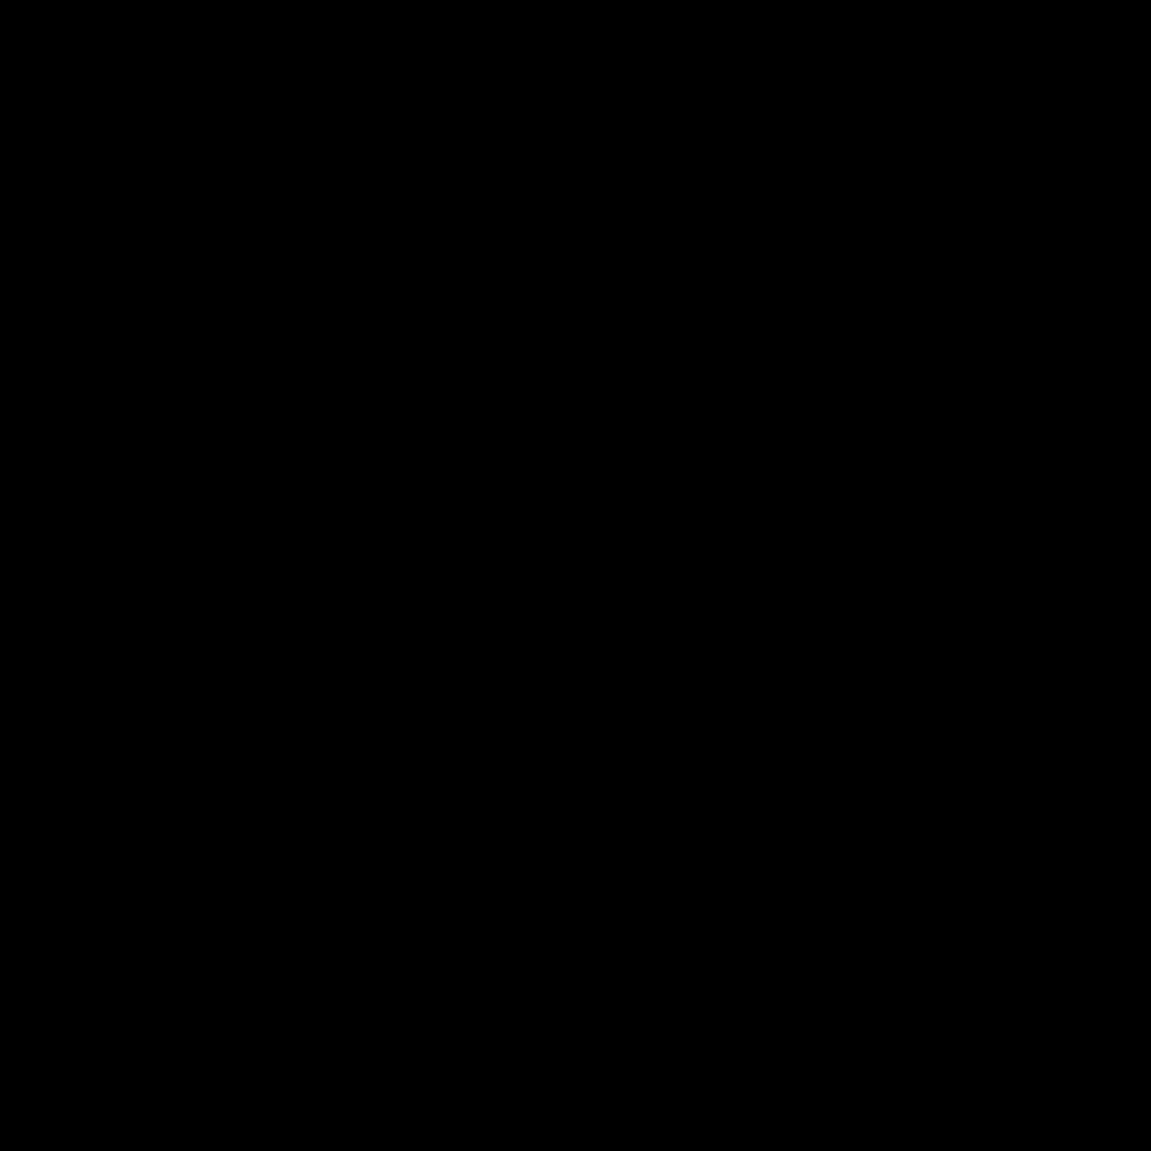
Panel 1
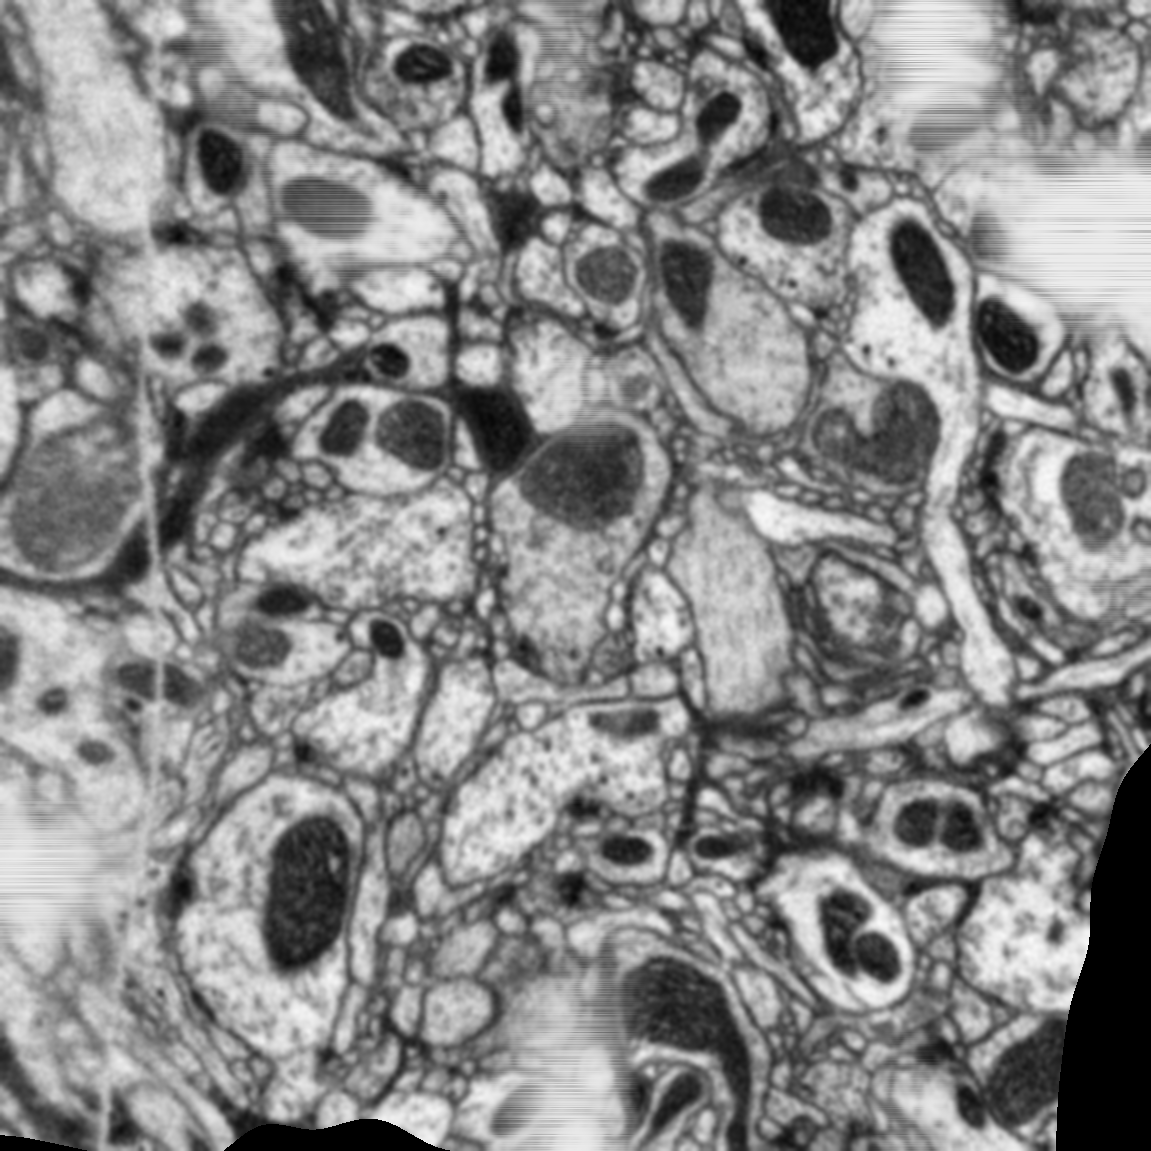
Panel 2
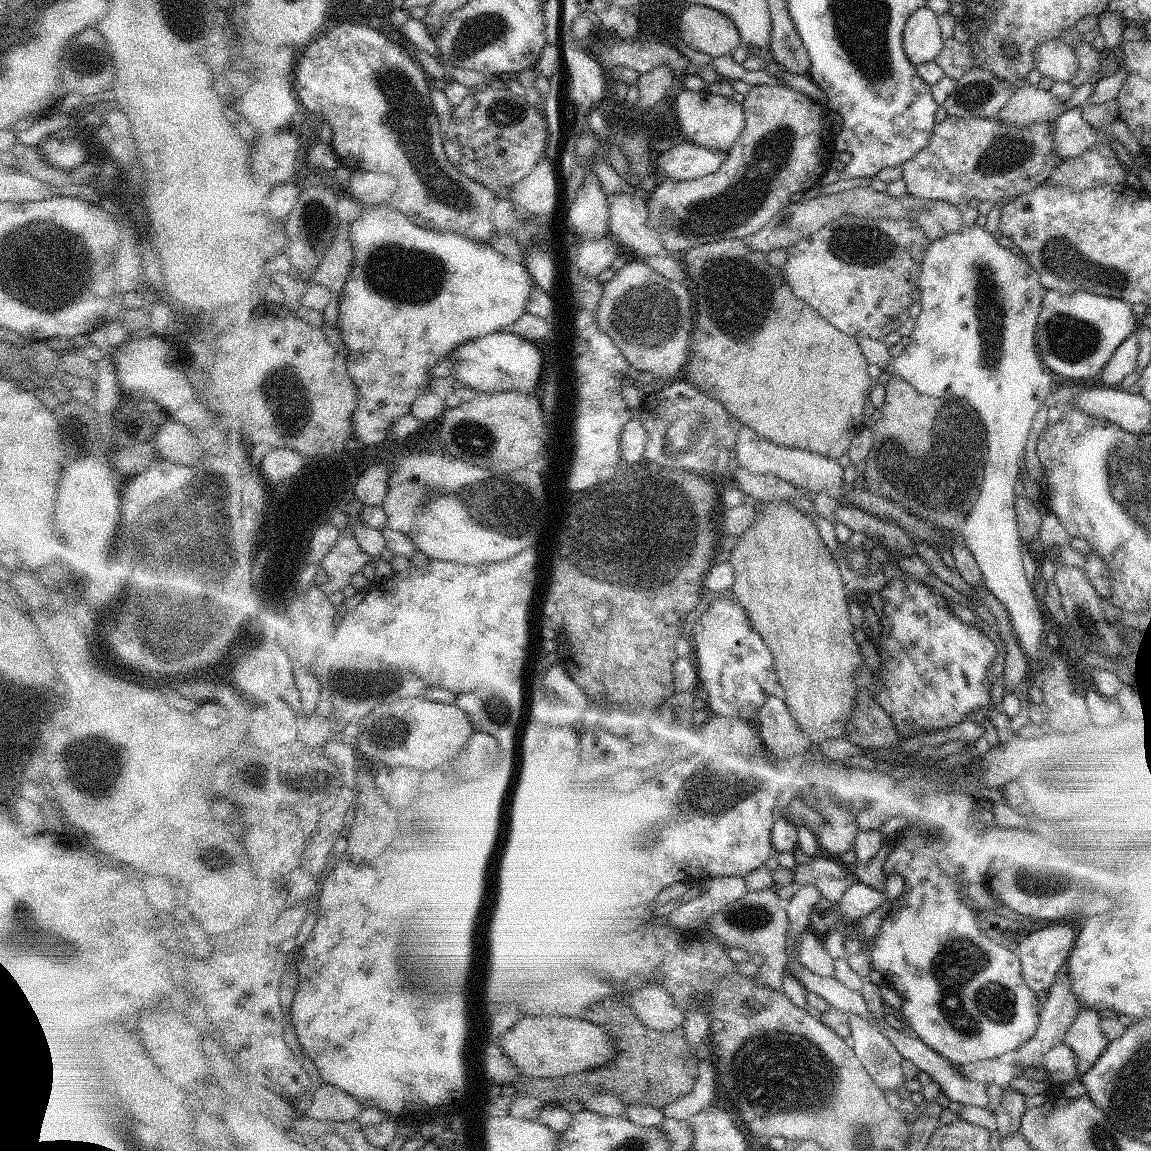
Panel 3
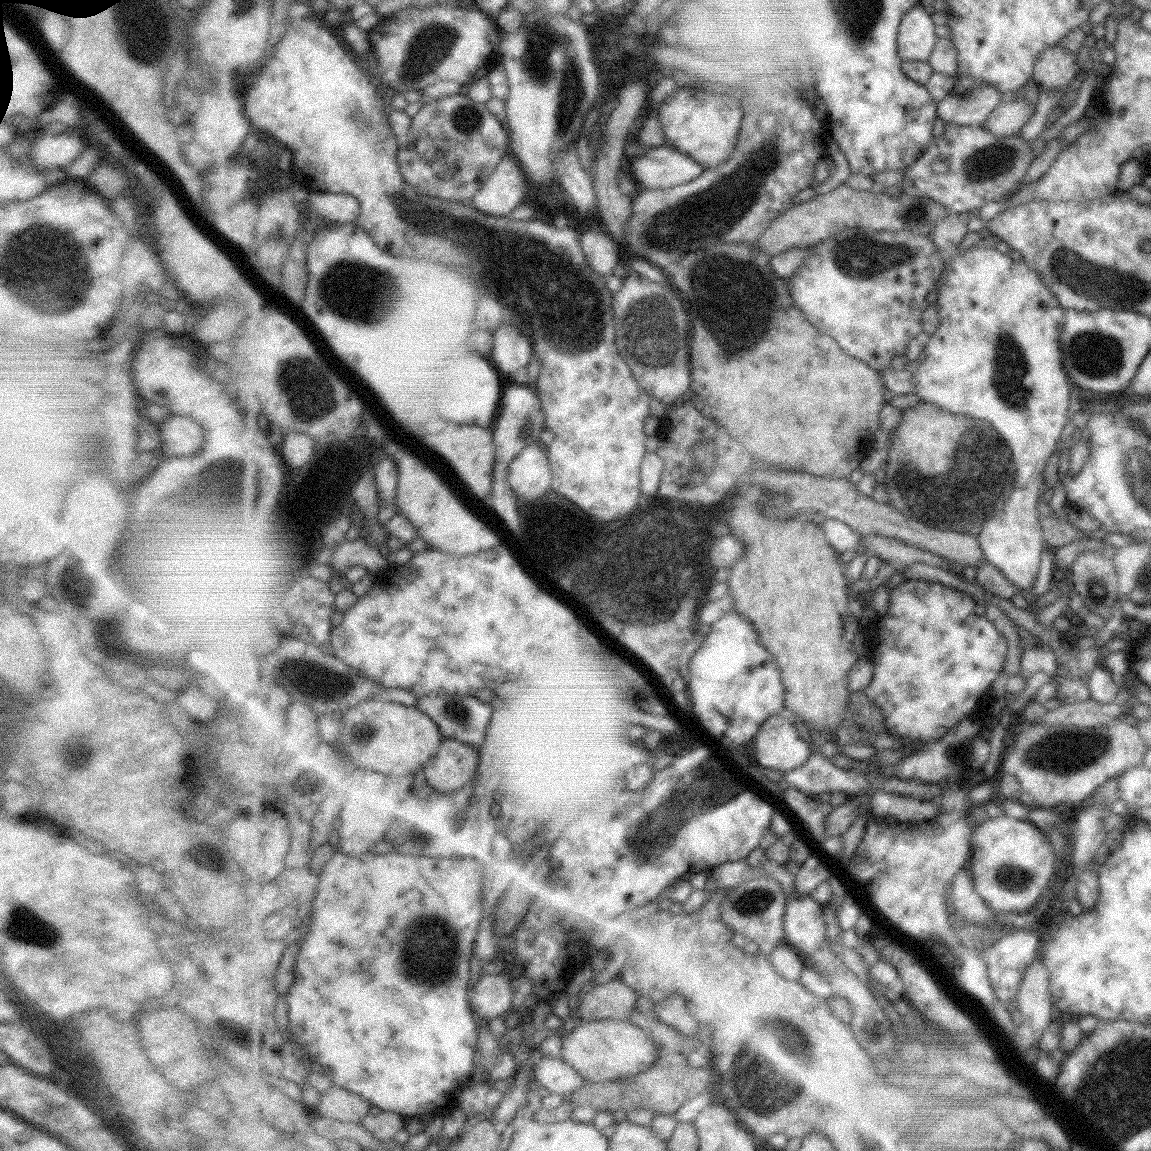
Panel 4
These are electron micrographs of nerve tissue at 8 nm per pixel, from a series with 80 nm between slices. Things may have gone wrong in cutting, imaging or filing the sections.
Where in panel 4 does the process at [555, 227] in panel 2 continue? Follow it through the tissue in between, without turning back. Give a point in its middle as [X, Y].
[604, 254]

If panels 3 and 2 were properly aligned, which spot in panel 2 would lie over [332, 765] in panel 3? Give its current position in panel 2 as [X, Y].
[216, 678]

